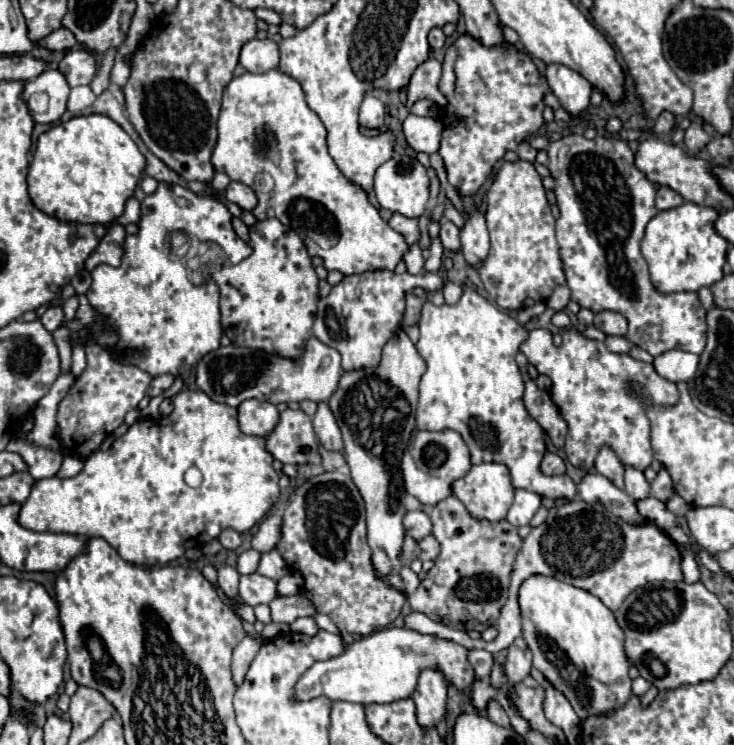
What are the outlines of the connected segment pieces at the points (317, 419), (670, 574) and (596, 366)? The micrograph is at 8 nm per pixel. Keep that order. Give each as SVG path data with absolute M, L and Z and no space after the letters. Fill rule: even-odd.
M318 403L318 411L312 417L312 424L318 441L328 449L328 451L342 451L342 435L340 427L336 425L336 419L332 417L332 411L328 409L328 403Z
M572 499L562 507L552 507L548 519L530 531L524 539L522 549L516 557L514 571L512 571L512 585L510 585L510 599L502 607L502 615L498 619L498 637L490 643L482 639L468 639L464 631L452 629L444 623L436 623L428 619L424 613L410 611L404 617L404 627L414 629L418 633L438 635L442 639L452 639L462 643L468 649L486 649L496 655L500 649L512 645L512 641L520 635L520 605L518 605L518 589L520 585L532 575L550 575L568 585L580 587L604 601L614 613L624 603L624 597L634 589L650 583L650 581L682 581L680 571L680 551L678 545L660 531L654 523L646 521L642 525L628 525L622 519L594 511L586 501Z
M532 329L520 351L526 355L528 363L538 369L538 373L552 379L550 397L562 419L568 423L564 451L574 467L590 471L600 447L604 445L616 453L622 465L630 465L640 471L650 467L652 447L646 401L660 407L676 405L676 401L680 401L676 383L662 379L652 363L636 361L630 355L610 353L602 341L586 339L576 329L562 333L560 347L552 343L552 333L548 329ZM630 383L642 391L628 393Z

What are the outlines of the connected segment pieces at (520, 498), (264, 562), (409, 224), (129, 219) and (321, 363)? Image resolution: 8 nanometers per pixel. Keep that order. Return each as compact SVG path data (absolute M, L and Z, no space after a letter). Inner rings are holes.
M516 489L516 497L514 503L506 515L506 519L514 525L514 527L522 527L528 525L530 519L534 517L534 513L540 507L540 495L526 491L526 489Z
M272 549L268 553L262 553L258 573L266 575L270 579L280 579L280 577L286 575L286 563L284 563L284 559L280 557L280 553L276 549Z
M394 213L392 219L388 221L388 225L394 231L398 231L408 245L410 245L410 239L420 239L420 231L418 231L418 221L416 219L410 219L410 217L404 217L400 213Z
M132 195L128 201L126 201L126 207L124 207L124 213L114 219L112 223L120 223L120 225L128 225L128 223L138 223L140 221L140 201Z
M316 337L306 339L304 355L296 361L284 359L278 355L266 355L256 349L246 347L220 347L218 351L206 353L196 363L196 385L202 393L208 393L212 401L220 401L232 407L238 407L246 399L260 399L270 403L290 403L290 401L328 401L328 397L336 391L340 379L340 353L336 349L320 343ZM330 357L330 365L328 365Z

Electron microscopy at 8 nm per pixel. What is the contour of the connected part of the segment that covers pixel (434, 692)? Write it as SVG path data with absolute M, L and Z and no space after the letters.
M432 669L420 673L418 687L412 695L412 701L416 705L418 723L422 725L422 729L432 729L442 721L446 713L446 699L448 699L446 691L448 685L442 673Z

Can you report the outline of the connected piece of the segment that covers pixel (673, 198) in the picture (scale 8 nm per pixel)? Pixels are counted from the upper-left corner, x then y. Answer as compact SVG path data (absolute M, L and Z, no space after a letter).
M658 187L658 193L656 193L656 207L662 211L662 209L674 209L678 205L682 205L684 199L672 191L670 187Z

